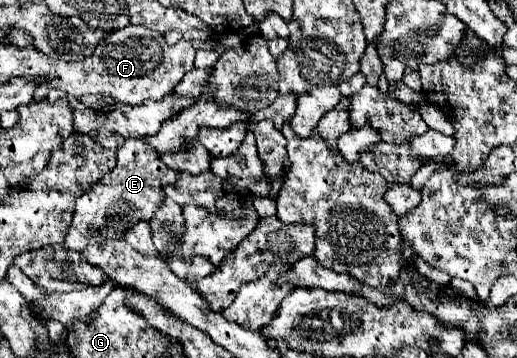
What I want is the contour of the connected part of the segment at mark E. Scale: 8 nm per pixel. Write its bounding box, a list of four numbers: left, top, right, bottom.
[64,139,178,251]

